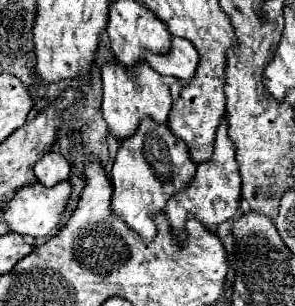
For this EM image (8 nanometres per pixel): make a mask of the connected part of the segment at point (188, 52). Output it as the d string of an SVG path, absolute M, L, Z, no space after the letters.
M173 37L171 49L167 53L145 53L145 61L161 75L171 75L175 79L187 81L197 69L199 55L187 39Z

